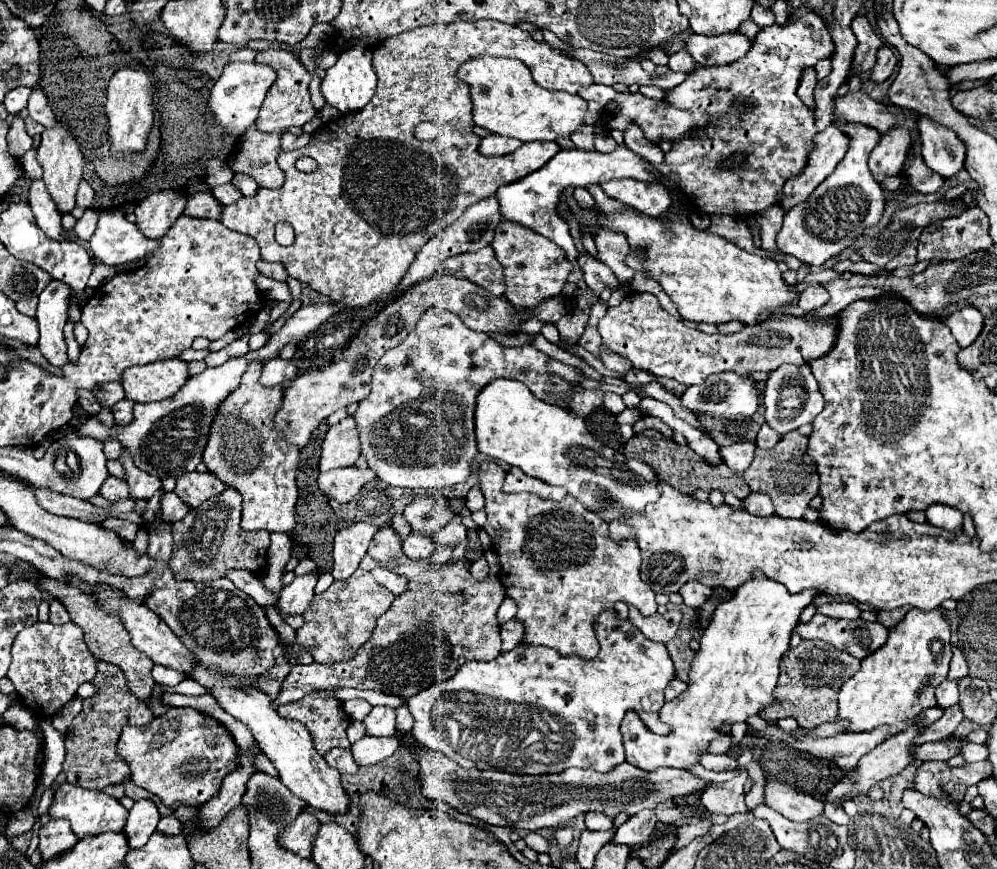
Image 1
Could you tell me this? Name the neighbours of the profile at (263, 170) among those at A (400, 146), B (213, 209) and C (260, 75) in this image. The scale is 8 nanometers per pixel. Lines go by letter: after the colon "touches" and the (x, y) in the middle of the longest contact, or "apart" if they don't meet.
A: touches (282, 172)
B: apart
C: touches (243, 134)

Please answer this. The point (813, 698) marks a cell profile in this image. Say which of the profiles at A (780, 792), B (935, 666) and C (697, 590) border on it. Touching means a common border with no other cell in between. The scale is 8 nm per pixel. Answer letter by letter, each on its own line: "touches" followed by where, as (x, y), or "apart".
A: apart
B: touches (840, 689)
C: apart

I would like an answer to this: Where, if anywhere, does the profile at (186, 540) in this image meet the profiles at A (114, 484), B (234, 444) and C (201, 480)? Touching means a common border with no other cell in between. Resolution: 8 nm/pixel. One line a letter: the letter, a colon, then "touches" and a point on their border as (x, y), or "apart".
A: apart
B: touches (240, 513)
C: touches (208, 499)

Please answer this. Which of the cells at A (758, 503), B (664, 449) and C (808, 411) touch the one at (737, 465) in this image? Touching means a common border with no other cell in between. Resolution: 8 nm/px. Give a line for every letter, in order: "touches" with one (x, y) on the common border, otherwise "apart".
A: apart
B: touches (731, 469)
C: apart

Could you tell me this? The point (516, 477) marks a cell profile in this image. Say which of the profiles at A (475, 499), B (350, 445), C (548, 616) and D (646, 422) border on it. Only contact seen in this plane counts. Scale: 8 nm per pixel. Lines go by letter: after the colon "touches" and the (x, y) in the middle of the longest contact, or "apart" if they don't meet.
A: apart
B: apart
C: touches (528, 492)
D: apart

